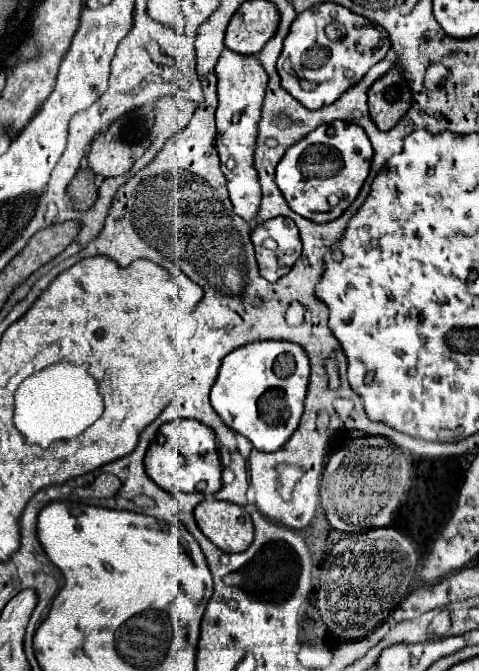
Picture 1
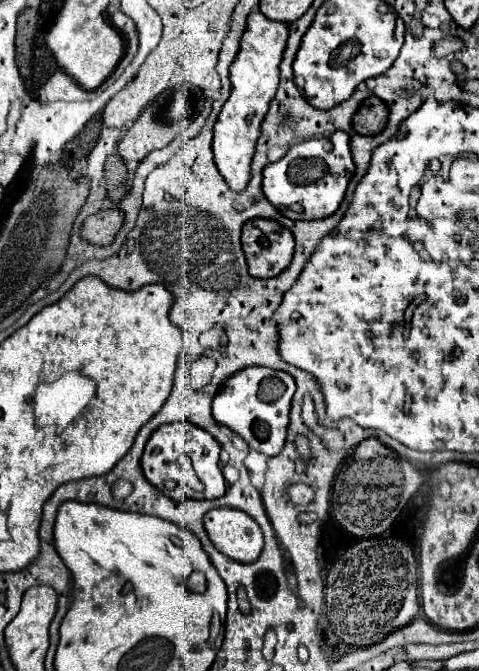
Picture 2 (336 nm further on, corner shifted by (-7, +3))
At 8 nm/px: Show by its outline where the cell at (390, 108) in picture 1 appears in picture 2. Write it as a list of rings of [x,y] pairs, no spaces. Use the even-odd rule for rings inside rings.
[[[367,96],[353,116],[353,130],[363,136],[379,134],[387,124],[387,118],[389,118],[389,110],[385,102],[379,100],[377,96]]]

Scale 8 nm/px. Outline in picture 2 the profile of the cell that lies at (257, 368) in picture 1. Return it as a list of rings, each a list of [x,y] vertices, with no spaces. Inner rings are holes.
[[[251,366],[245,368],[237,374],[233,374],[229,380],[225,380],[215,398],[213,398],[213,418],[231,428],[235,434],[239,434],[251,450],[263,452],[267,456],[277,456],[285,444],[285,434],[287,434],[287,424],[289,424],[289,410],[291,410],[291,398],[295,394],[295,380],[293,376],[289,376],[287,372],[279,372],[279,370],[271,370],[271,368],[261,368],[261,366]],[[267,378],[277,378],[283,382],[285,390],[281,392],[281,396],[277,400],[259,400],[259,390],[263,380]]]

